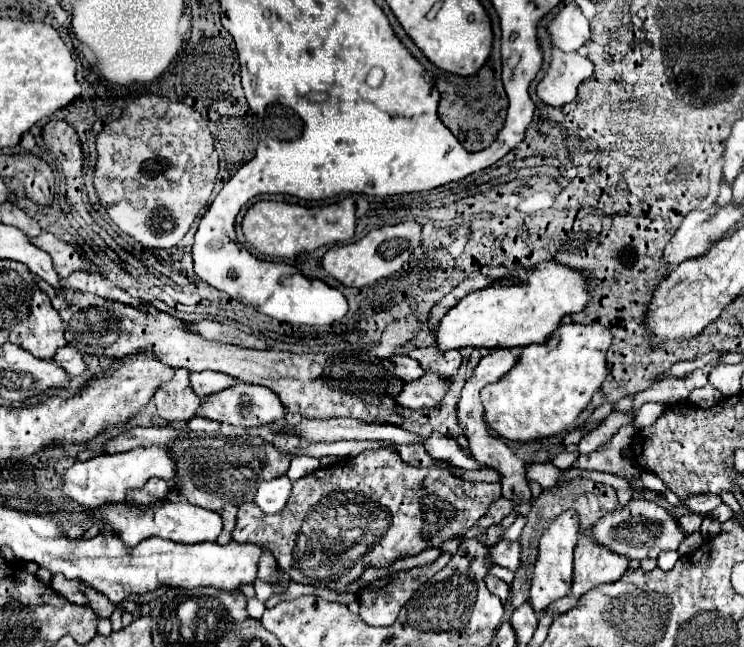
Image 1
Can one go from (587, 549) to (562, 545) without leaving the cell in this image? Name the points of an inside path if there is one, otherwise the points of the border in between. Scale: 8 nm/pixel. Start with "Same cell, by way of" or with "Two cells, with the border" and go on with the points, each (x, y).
Two cells, with the border (548, 613), (549, 607), (556, 600), (569, 596), (572, 591), (574, 550), (579, 540), (579, 533)

